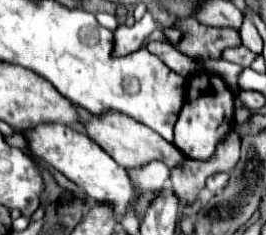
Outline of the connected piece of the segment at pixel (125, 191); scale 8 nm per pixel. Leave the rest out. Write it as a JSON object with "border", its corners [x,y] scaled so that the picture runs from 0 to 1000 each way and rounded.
{"border":[[[143,532],[135,549],[83,557],[105,583],[105,634],[173,677],[203,719],[218,719],[233,745],[248,745],[263,770],[278,770],[293,796],[316,804],[316,821],[383,872],[421,872],[421,898],[444,932],[459,932],[489,889],[511,898],[519,932],[541,923],[541,889],[571,872],[571,847],[586,847],[594,813],[519,813],[519,796],[496,779],[481,728],[444,702],[346,583],[323,566],[293,566],[278,549],[256,549],[241,532]]]}

